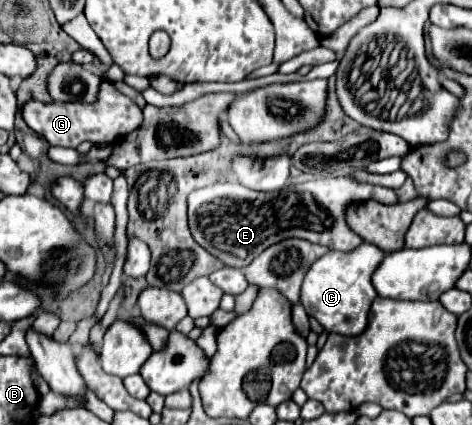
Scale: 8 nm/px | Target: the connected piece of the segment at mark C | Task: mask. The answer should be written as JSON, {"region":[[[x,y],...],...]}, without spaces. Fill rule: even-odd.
{"region":[[[363,243],[353,251],[329,251],[319,257],[307,271],[301,287],[299,303],[305,307],[307,315],[317,319],[325,331],[339,335],[359,335],[367,327],[369,307],[377,297],[371,275],[379,267],[383,251],[375,245]]]}

